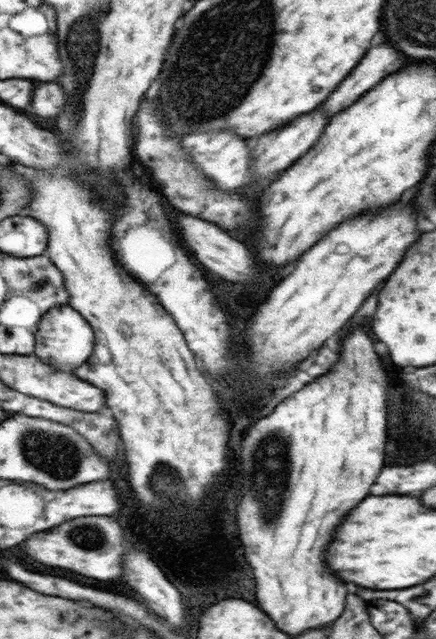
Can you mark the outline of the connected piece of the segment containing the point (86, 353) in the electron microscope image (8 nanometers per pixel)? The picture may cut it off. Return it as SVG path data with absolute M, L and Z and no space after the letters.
M69 304L54 306L42 316L39 322L34 342L34 355L56 369L67 373L87 362L87 358L94 352L94 330L92 325Z

